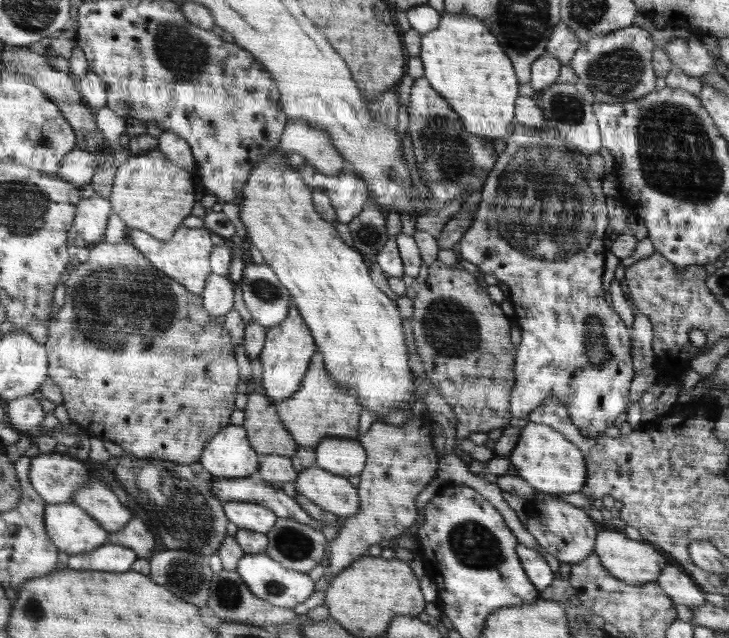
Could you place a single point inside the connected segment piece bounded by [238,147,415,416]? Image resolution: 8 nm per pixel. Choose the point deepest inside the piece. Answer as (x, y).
(359, 328)

